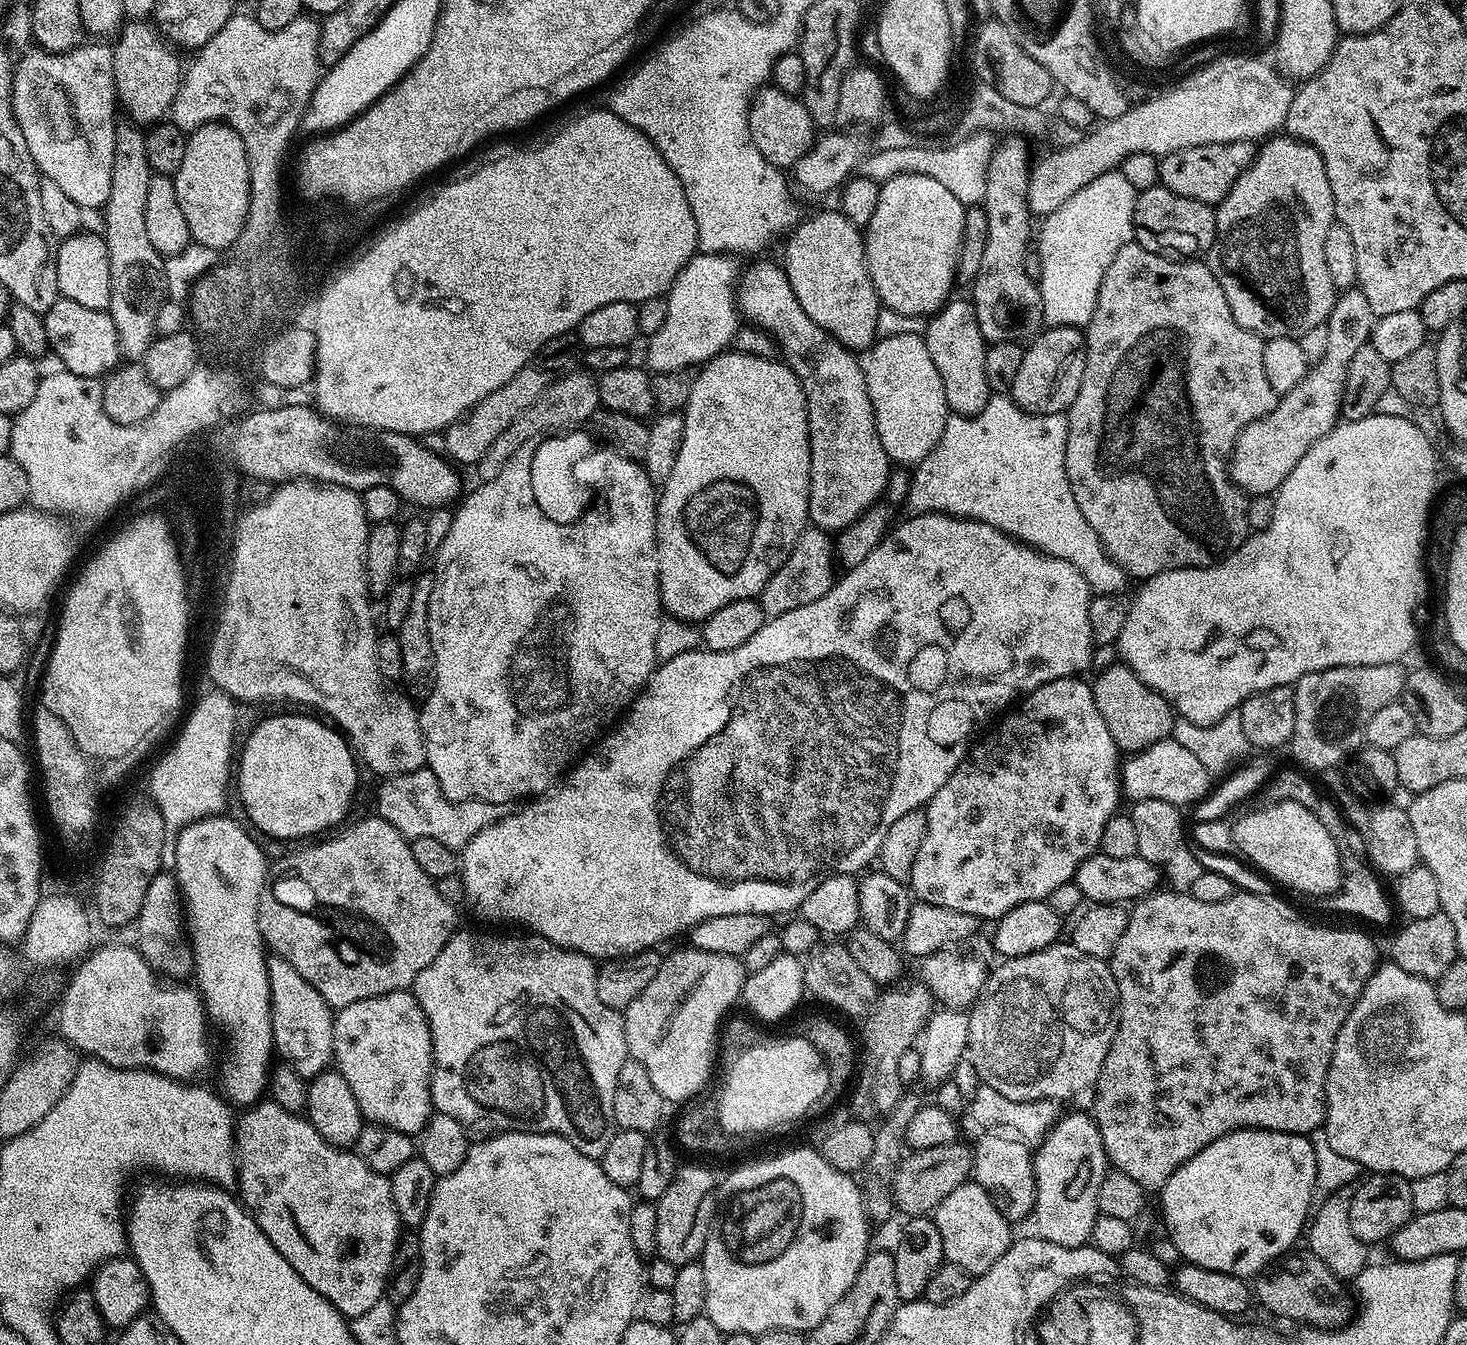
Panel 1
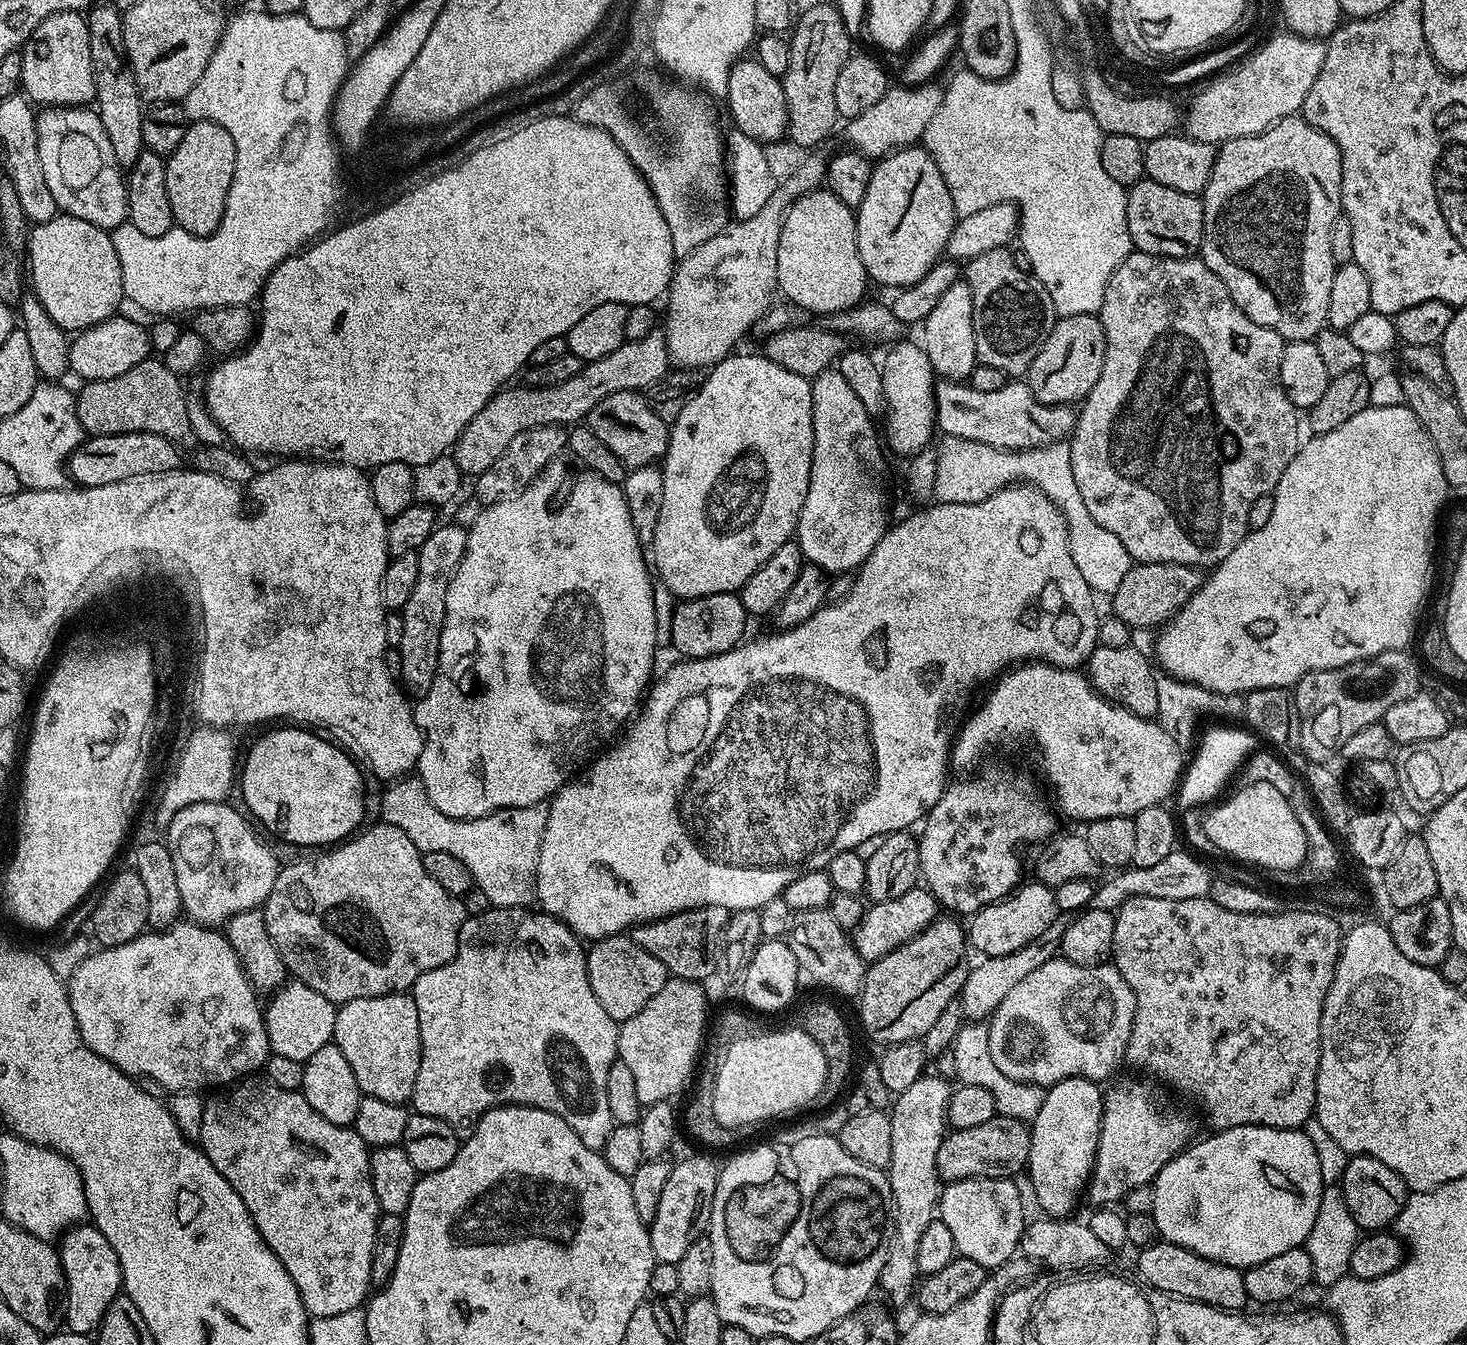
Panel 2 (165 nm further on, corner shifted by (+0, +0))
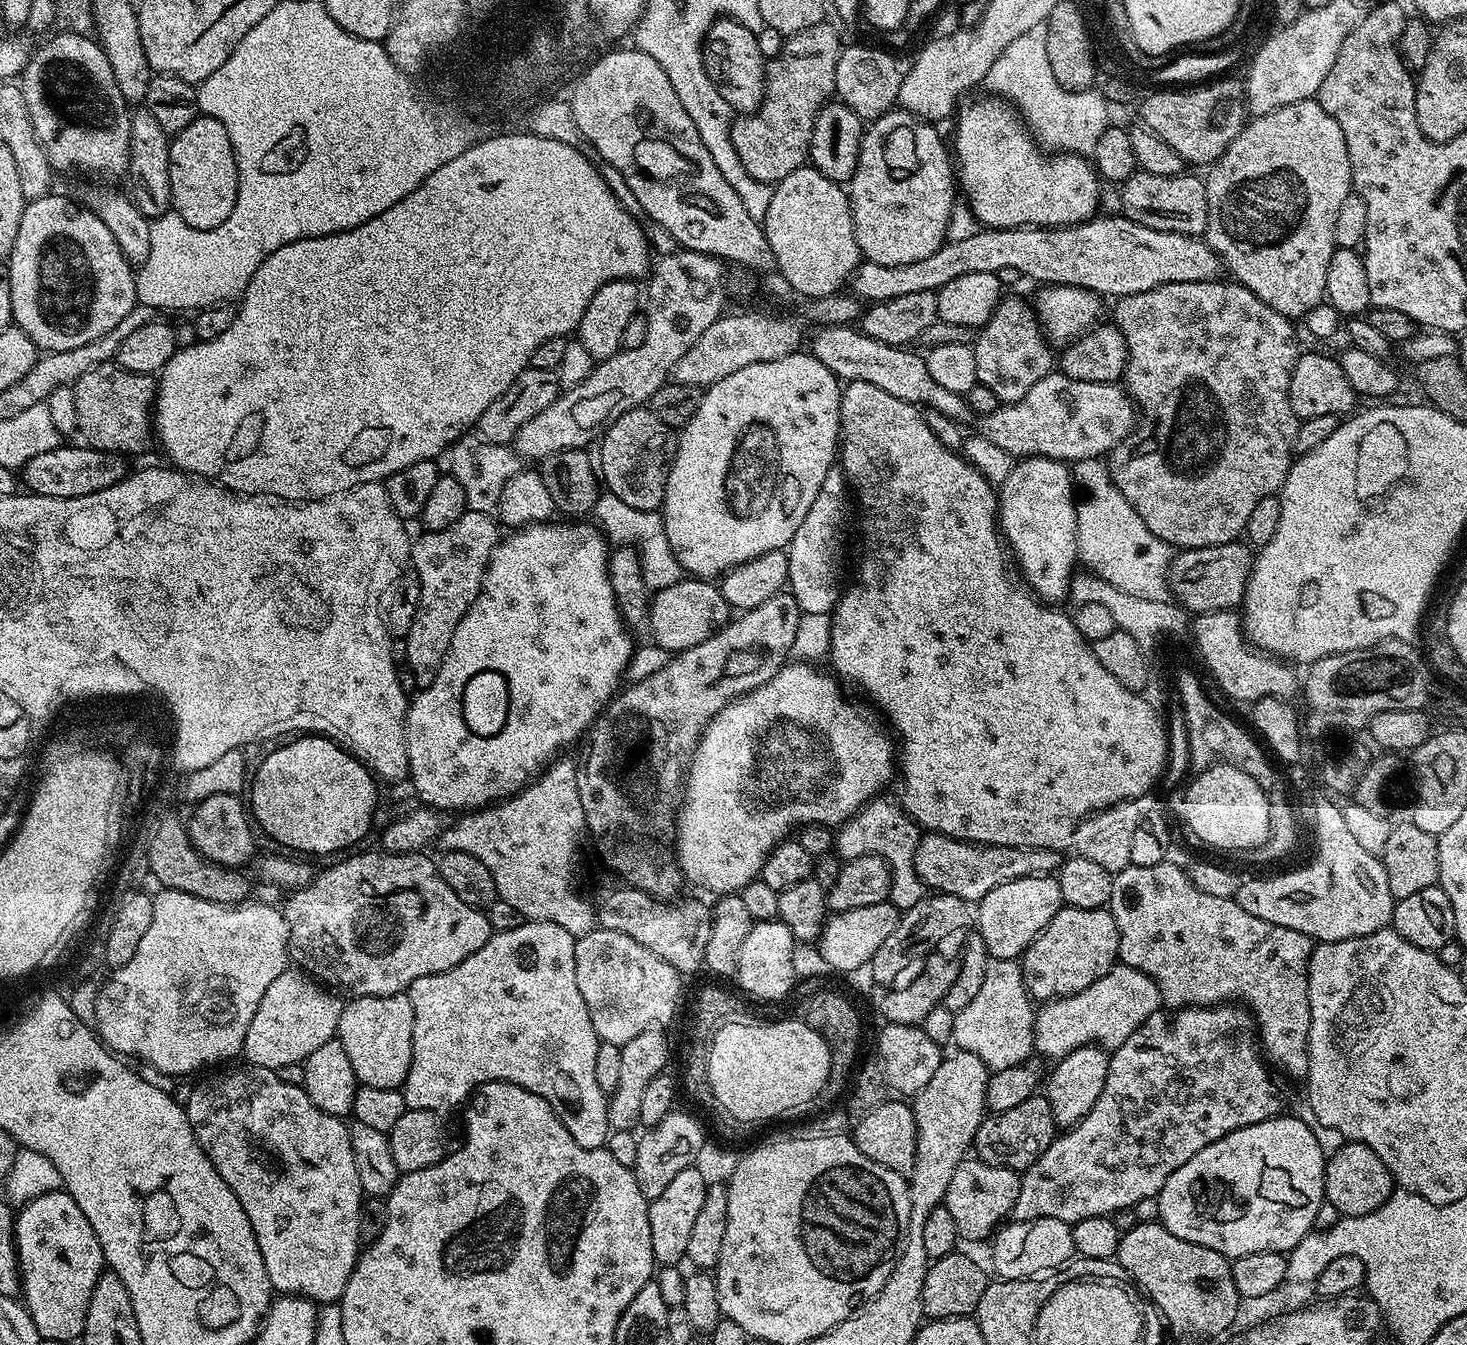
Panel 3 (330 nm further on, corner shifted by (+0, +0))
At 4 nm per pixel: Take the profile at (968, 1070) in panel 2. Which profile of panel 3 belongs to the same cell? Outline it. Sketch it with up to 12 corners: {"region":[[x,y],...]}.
{"region":[[990,958],[953,1043],[991,1071],[1033,1055],[1021,963]]}

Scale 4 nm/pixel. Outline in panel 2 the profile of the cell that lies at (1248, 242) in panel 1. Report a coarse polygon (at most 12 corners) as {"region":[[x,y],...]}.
{"region":[[1303,115],[1219,145],[1199,255],[1284,341],[1338,267],[1338,146]]}

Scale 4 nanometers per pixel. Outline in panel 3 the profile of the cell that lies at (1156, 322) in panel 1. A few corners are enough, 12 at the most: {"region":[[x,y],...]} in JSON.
{"region":[[1223,279],[1115,301],[1112,481],[1173,549],[1294,463],[1289,317]]}

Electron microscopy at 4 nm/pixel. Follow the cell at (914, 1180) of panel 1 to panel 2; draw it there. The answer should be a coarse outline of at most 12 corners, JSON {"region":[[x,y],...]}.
{"region":[[999,1114],[949,1131],[936,1165],[944,1182],[1015,1177],[1031,1127]]}

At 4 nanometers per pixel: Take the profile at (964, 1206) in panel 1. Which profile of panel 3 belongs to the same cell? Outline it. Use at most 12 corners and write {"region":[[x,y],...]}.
{"region":[[963,1160],[942,1206],[967,1239],[1011,1217],[1021,1173]]}

